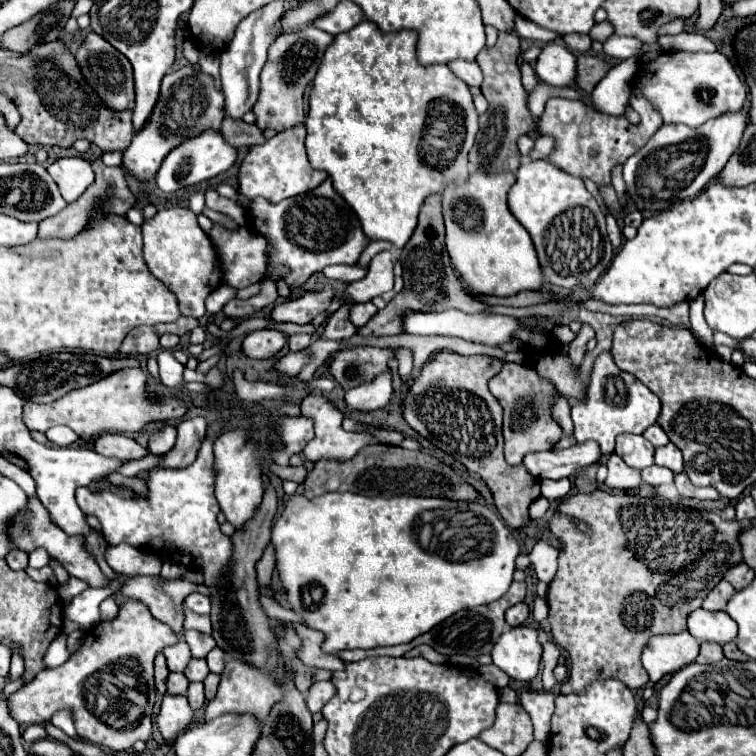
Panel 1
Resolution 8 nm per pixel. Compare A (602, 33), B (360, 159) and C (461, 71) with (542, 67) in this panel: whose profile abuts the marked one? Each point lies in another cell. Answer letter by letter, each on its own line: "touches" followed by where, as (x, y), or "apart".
A: apart
B: apart
C: apart

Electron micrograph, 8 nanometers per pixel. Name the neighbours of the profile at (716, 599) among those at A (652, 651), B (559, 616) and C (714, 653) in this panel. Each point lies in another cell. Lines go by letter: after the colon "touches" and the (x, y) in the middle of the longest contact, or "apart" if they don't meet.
A: apart
B: touches (711, 590)
C: apart

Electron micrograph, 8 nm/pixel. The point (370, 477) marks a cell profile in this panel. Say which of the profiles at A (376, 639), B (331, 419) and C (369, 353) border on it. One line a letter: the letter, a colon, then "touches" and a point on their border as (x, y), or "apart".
A: touches (388, 497)
B: touches (346, 458)
C: apart

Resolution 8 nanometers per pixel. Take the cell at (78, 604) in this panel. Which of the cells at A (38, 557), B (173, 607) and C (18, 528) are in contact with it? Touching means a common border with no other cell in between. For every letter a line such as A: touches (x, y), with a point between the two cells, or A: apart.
A: apart
B: touches (120, 584)
C: touches (100, 587)

